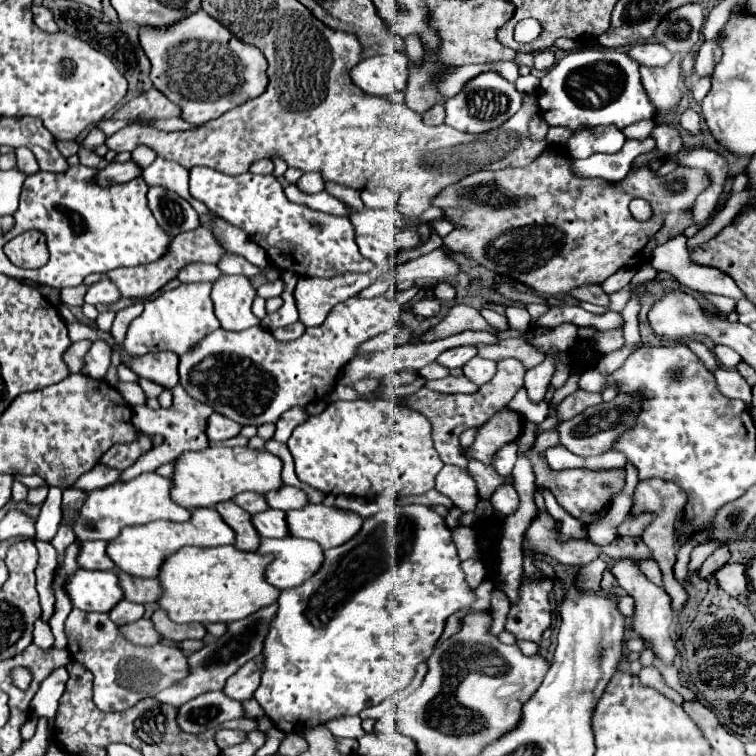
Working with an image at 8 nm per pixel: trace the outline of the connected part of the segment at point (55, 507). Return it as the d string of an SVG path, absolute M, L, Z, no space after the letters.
M50 487L50 493L40 509L38 521L36 521L36 539L52 539L58 531L58 523L62 519L60 511L60 499L62 499L62 489Z

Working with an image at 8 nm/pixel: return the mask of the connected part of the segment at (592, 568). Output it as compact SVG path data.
M598 557L592 563L579 569L576 573L575 585L583 591L595 591L599 588L602 575L606 569L607 563Z

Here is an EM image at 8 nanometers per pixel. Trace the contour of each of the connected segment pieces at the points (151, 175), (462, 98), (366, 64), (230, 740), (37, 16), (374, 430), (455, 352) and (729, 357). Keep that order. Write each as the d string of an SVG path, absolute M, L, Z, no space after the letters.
M156 157L156 161L152 165L148 165L148 169L144 169L142 173L144 181L148 185L164 185L166 189L176 191L180 197L184 197L198 213L200 211L208 211L208 207L204 207L202 203L198 203L196 199L192 199L192 195L188 193L188 169L184 169L180 163L166 159L166 157Z
M484 71L484 73L476 75L474 79L470 79L458 95L454 95L446 101L446 121L444 123L458 131L484 133L484 131L500 127L520 107L522 107L522 95L516 91L516 87L512 83L508 83L500 73Z
M404 53L374 55L352 69L352 81L368 95L388 97L404 91L408 83L408 57Z
M220 729L216 733L216 743L220 749L226 749L226 747L232 747L232 745L238 745L246 739L246 733L242 731L228 731L228 729Z
M32 7L32 11L34 11L34 21L42 31L46 31L46 33L56 33L58 31L58 25L54 23L52 13L46 7Z
M400 373L384 378L372 399L334 401L320 415L308 417L308 421L292 431L288 449L302 483L322 491L324 495L356 495L364 499L376 499L382 493L394 493L396 497L420 495L434 489L434 479L444 463L432 445L430 423L418 411L406 407L403 399L397 399L395 389L400 387L400 378Z
M466 345L466 347L454 347L454 349L448 349L444 351L442 355L438 355L436 363L440 363L442 367L446 369L456 369L456 367L462 367L468 359L472 359L476 355L476 347L472 345Z
M716 345L716 357L718 357L718 361L722 363L722 365L726 365L726 367L736 367L742 359L740 359L740 355L736 353L736 351L732 351L730 347L722 347L722 345Z

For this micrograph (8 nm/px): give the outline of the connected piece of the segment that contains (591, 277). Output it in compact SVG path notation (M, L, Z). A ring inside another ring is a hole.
M546 147L528 167L488 171L488 177L478 181L474 187L446 187L432 199L432 205L440 207L444 217L456 225L456 229L444 237L444 245L448 249L460 251L488 271L520 281L539 294L565 295L584 283L602 283L618 269L642 267L652 259L652 251L660 243L682 235L682 231L694 223L690 209L694 207L696 197L710 185L710 179L706 171L690 167L676 167L672 175L674 179L686 179L688 187L684 193L668 193L668 181L648 167L630 171L622 181L604 181L598 177L584 179L572 173L572 157L562 155L558 147ZM636 197L656 203L656 213L646 223L636 221L628 211L628 203Z

